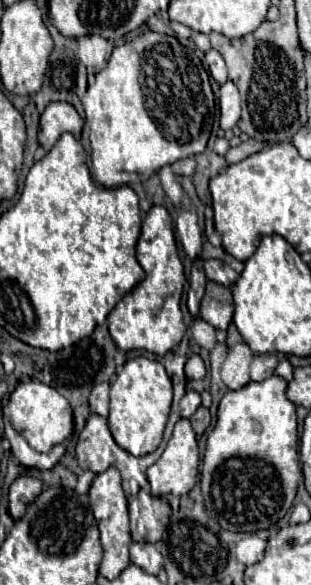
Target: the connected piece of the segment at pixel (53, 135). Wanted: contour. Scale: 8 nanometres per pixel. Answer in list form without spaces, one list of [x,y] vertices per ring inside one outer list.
[[[54,101],[44,109],[44,113],[40,117],[38,141],[46,151],[50,151],[54,147],[54,143],[62,137],[62,133],[72,133],[72,135],[80,137],[82,125],[84,125],[82,117],[70,103]]]

